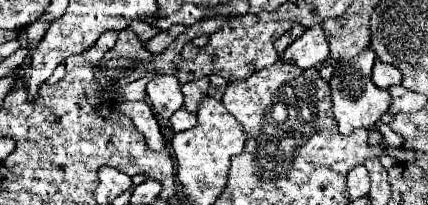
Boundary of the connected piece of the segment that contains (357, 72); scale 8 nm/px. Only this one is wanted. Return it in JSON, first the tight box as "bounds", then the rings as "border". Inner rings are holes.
{"bounds":[329,47,391,135],"border":[[[367,47],[365,51],[361,51],[357,57],[347,59],[347,61],[339,61],[335,65],[335,73],[329,79],[329,89],[331,89],[331,99],[333,99],[333,115],[339,123],[339,131],[343,135],[349,135],[351,131],[359,129],[359,127],[373,127],[391,107],[391,95],[383,89],[379,89],[373,81],[371,81],[371,69],[375,65],[375,51],[371,47]]]}

